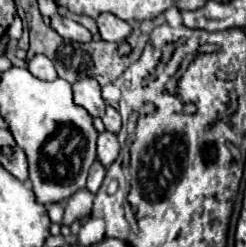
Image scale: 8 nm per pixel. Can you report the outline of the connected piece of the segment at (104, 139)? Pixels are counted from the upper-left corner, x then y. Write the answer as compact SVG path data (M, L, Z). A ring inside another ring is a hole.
M108 131L100 133L98 135L98 149L96 149L96 153L98 153L98 161L104 167L110 167L116 161L116 157L118 157L118 139L116 139L116 135L108 133Z

